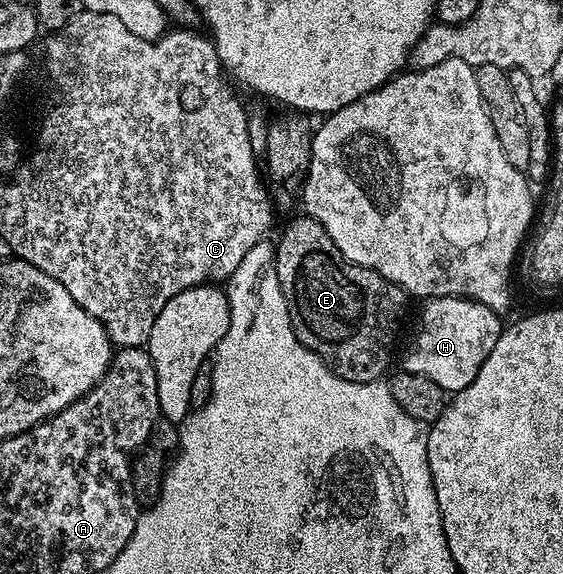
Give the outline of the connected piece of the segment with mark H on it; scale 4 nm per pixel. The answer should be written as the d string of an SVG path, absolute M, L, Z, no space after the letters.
M431 298L423 301L422 315L418 318L418 331L400 362L401 369L428 376L447 392L468 388L480 372L480 364L488 360L496 340L504 329L499 311L488 308L471 298Z

